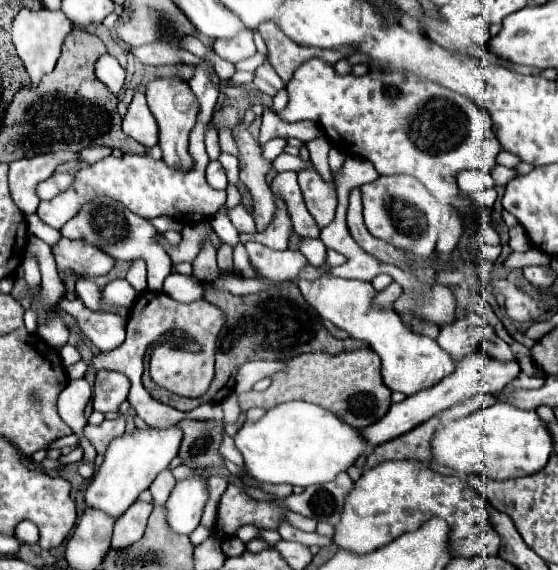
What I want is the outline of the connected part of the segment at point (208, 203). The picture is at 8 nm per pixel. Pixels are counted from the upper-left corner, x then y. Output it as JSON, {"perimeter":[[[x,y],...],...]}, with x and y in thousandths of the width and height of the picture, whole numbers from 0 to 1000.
{"perimeter":[[[357,114],[346,139],[339,142],[346,163],[357,174],[357,202],[353,202],[353,219],[342,230],[339,240],[339,272],[346,279],[346,293],[339,300],[317,300],[299,293],[299,286],[292,279],[274,282],[274,275],[267,268],[260,272],[220,272],[220,275],[188,275],[167,289],[152,289],[134,304],[134,318],[131,325],[113,335],[109,342],[102,342],[91,353],[77,353],[66,367],[66,377],[91,398],[109,402],[131,377],[138,377],[138,370],[159,356],[159,349],[174,349],[181,342],[210,349],[213,356],[220,356],[231,370],[246,374],[256,384],[274,384],[285,377],[303,377],[314,381],[321,391],[328,395],[349,395],[349,391],[364,391],[375,381],[382,381],[407,349],[403,333],[385,333],[375,328],[375,321],[367,318],[367,293],[375,286],[371,265],[367,265],[367,223],[378,216],[382,205],[382,191],[389,181],[389,153],[375,142],[375,121]]]}

